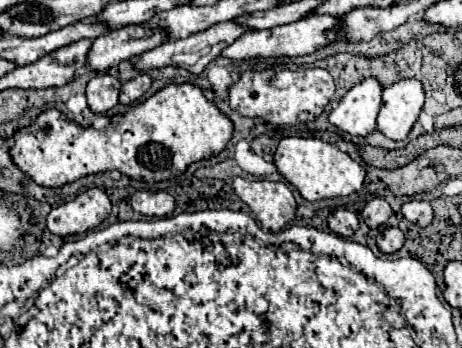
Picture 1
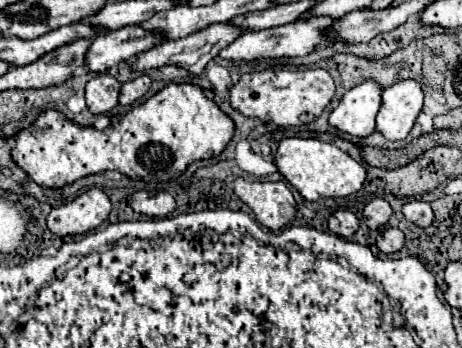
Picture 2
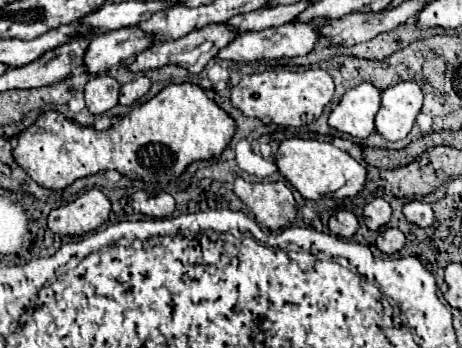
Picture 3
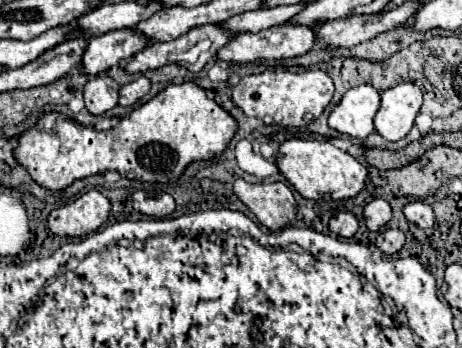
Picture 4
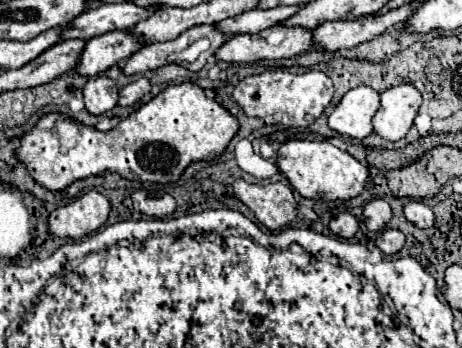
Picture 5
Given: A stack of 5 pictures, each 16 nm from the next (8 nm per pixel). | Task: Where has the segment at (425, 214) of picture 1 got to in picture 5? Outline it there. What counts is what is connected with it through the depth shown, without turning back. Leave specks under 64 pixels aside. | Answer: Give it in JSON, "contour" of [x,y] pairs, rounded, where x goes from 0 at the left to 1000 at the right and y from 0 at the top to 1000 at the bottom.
{"contour":[[[896,575],[887,586],[874,592],[874,615],[883,626],[883,638],[892,638],[900,655],[935,655],[939,644],[939,609],[926,586]]]}

